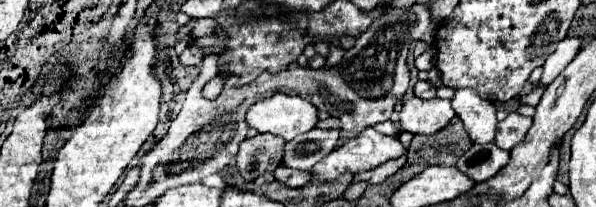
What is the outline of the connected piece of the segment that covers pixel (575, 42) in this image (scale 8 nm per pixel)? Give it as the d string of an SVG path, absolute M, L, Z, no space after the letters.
M566 38L564 42L560 42L558 46L556 46L556 50L548 56L548 60L546 60L546 64L544 64L544 74L542 74L542 78L540 78L540 86L550 86L552 82L554 82L554 78L574 60L574 56L578 54L578 50L580 50L580 38Z

